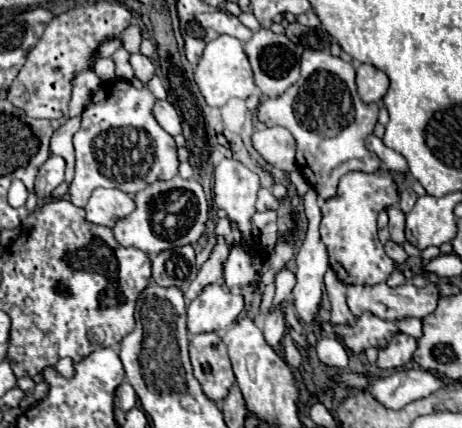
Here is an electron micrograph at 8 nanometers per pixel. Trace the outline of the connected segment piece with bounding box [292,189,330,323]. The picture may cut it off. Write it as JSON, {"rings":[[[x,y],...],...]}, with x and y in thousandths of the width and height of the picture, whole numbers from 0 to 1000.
{"rings":[[[671,442],[662,456],[658,456],[658,493],[662,493],[662,507],[667,507],[667,535],[662,535],[662,554],[654,563],[654,577],[641,596],[641,671],[632,680],[636,689],[636,717],[645,727],[645,741],[658,750],[658,755],[680,755],[684,741],[688,741],[688,727],[693,727],[693,708],[697,708],[697,671],[701,671],[701,638],[714,629],[714,614],[710,614],[710,591],[706,591],[706,577],[693,558],[693,544],[688,544],[688,530],[693,530],[693,484],[688,484],[688,456],[680,442]]]}

